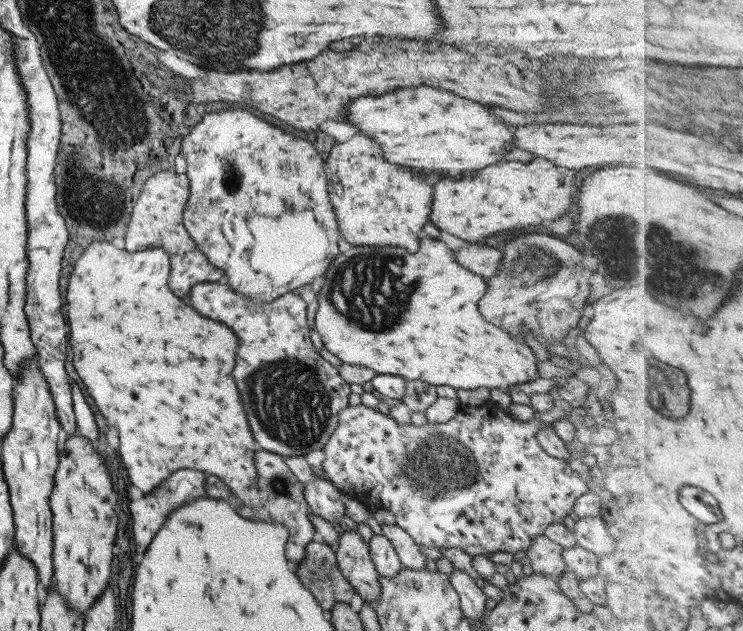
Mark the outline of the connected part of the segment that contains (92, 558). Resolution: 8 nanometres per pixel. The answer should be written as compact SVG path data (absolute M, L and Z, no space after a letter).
M76 432L66 439L64 450L59 453L59 465L55 474L55 487L50 500L52 509L52 563L54 563L53 584L71 610L78 614L87 612L107 589L117 535L118 516L115 512L118 506L118 495L112 487L112 477L100 455L92 447L91 440Z

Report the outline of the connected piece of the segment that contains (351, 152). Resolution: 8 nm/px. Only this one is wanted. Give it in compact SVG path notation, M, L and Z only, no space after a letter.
M353 136L350 140L346 142L337 143L331 148L329 152L330 157L326 160L326 178L328 178L328 198L332 202L332 208L334 208L334 216L336 216L336 222L338 222L338 227L340 232L342 232L341 238L344 238L346 242L351 243L355 246L374 246L374 247L384 247L384 246L398 246L400 248L405 248L408 252L416 252L420 244L420 234L424 238L423 226L430 220L431 204L434 194L434 188L432 188L432 194L430 194L430 184L424 182L420 176L416 176L412 170L404 166L399 166L387 162L383 155L383 150L379 144L372 142L373 138L366 138L366 136Z

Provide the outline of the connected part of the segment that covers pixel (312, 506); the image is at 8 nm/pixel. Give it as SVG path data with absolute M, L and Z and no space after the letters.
M316 477L304 487L304 494L311 513L332 524L342 523L341 518L346 515L345 496L332 481Z

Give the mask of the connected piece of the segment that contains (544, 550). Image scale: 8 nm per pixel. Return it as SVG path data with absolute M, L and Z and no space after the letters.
M542 535L532 539L531 545L526 549L526 557L534 573L557 579L567 570L562 558L563 550L557 542Z

